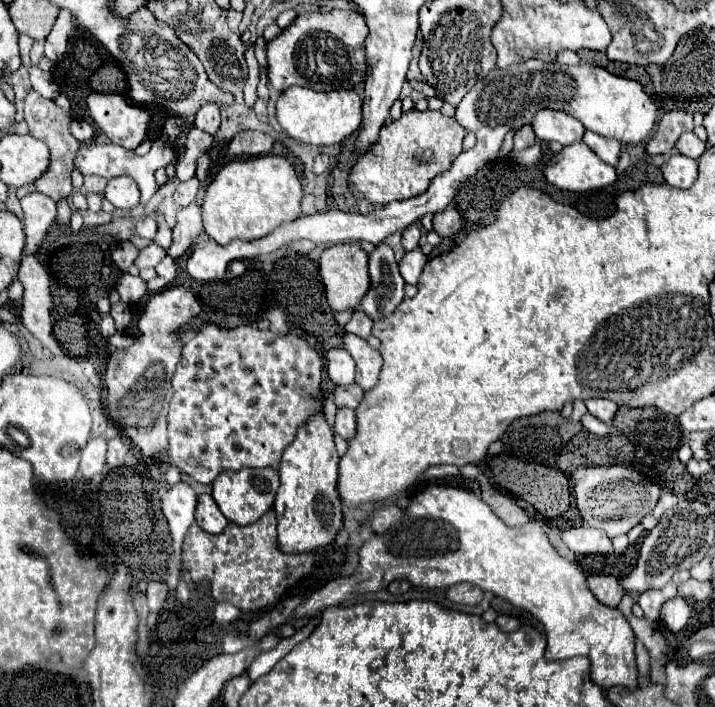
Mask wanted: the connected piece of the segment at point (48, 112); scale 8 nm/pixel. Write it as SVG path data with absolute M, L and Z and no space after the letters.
M30 92L24 100L24 120L28 124L30 136L46 142L50 150L50 166L40 180L36 180L36 190L42 194L52 196L52 200L66 198L72 192L72 182L70 182L70 172L74 168L74 158L78 152L78 140L70 134L70 114L60 110L52 100L44 100L38 92Z

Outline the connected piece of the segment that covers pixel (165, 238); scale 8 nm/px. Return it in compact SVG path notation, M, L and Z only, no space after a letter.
M158 218L158 232L156 232L154 242L156 242L158 246L162 246L164 250L172 244L172 230L170 230L170 226L166 224L164 218Z

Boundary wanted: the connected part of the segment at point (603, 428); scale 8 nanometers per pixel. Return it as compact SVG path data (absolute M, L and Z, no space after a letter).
M584 414L580 422L582 422L582 426L584 426L590 434L606 436L606 434L610 432L610 426L608 426L608 424L604 424L604 422L600 422L600 420L598 420L598 418L594 418L592 414Z

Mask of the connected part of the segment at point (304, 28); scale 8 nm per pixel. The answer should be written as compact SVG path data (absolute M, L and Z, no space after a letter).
M332 10L332 12L304 12L300 14L286 30L282 30L276 38L272 38L266 46L268 50L268 80L270 84L284 92L290 86L304 86L316 92L330 92L330 90L354 90L358 84L364 82L364 40L368 38L368 28L364 18L354 10Z

